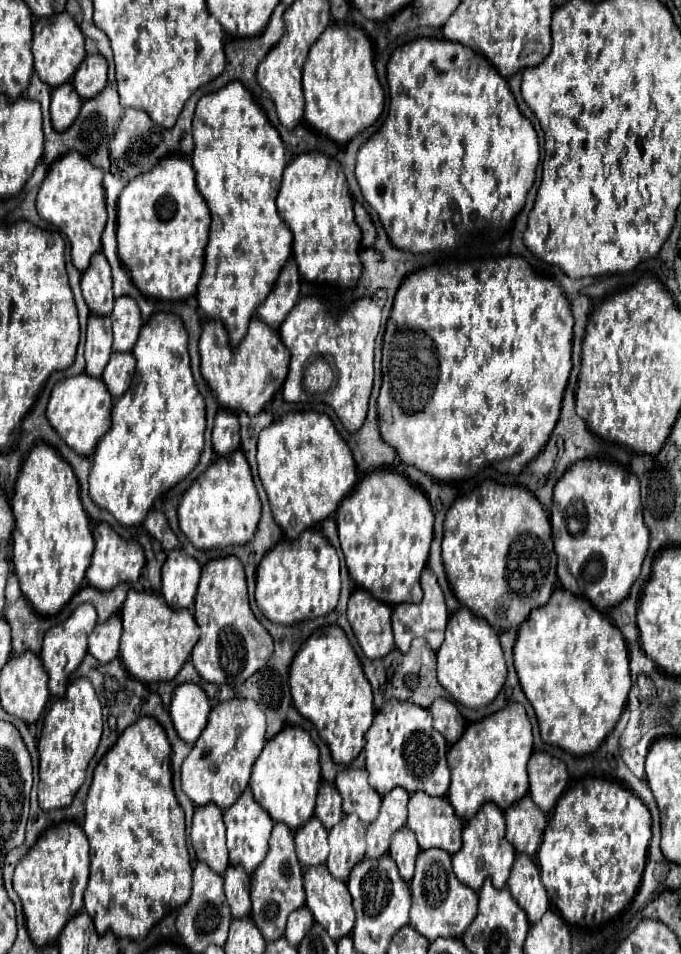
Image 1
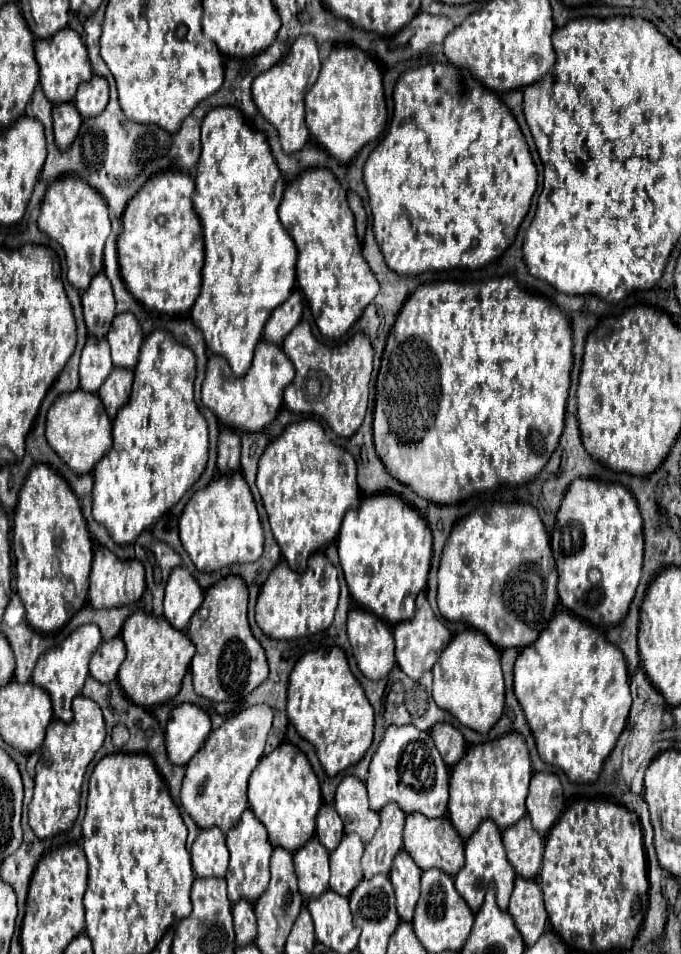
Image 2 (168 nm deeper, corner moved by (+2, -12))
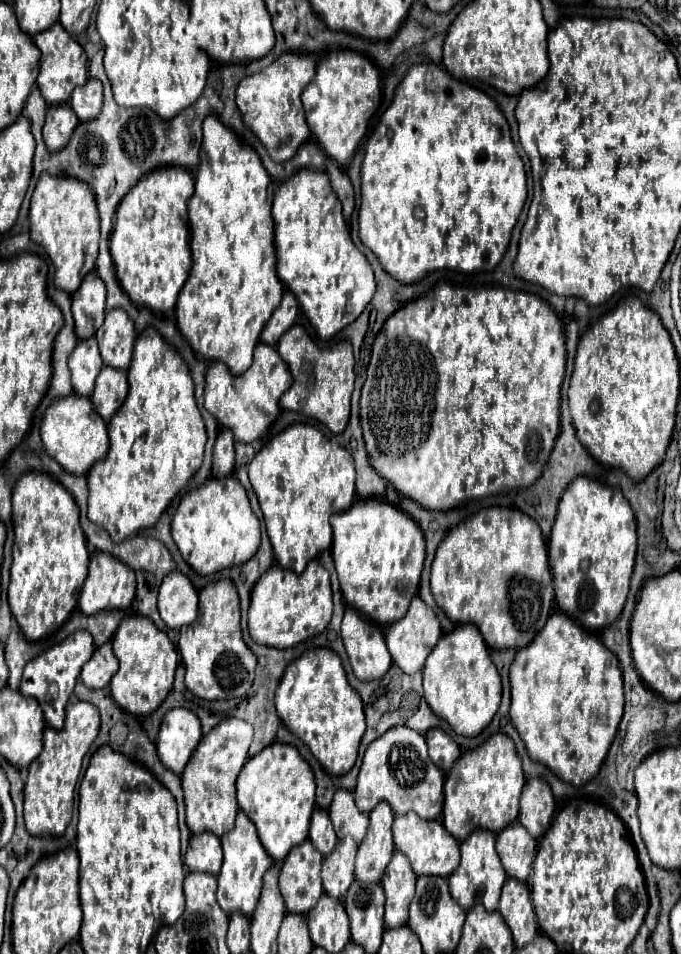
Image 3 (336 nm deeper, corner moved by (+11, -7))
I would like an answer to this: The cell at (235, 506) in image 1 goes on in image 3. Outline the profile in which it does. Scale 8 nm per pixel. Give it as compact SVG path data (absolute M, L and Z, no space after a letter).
M228 475L228 479L210 477L180 499L172 519L172 539L184 561L198 575L210 575L230 565L242 565L256 555L260 547L260 521L250 509L246 489L234 475Z

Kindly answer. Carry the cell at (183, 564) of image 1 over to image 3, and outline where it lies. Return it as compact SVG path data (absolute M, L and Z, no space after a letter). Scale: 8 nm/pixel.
M170 571L160 585L158 611L162 621L178 631L182 625L188 625L198 615L198 593L190 579L180 571Z

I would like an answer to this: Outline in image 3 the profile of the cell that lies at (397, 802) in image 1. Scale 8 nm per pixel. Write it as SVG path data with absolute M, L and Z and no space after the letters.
M380 801L368 815L370 815L368 835L358 845L358 855L356 855L356 879L380 881L394 853L394 841L390 831L394 813L388 807L388 803Z

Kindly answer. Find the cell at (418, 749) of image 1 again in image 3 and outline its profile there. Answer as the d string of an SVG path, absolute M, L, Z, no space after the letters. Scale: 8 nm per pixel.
M392 727L368 745L358 773L354 797L362 813L370 813L376 803L388 801L396 815L414 811L424 819L438 819L444 803L442 785L444 773L430 761L424 735L412 731L410 727Z

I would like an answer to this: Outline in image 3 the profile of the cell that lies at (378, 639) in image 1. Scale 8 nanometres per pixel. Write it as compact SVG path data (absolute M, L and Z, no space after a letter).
M348 609L342 619L342 641L354 675L360 681L374 681L386 675L392 659L386 649L384 633L376 623Z

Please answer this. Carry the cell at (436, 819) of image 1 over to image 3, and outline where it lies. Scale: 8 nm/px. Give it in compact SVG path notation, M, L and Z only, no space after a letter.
M404 813L404 815L398 815L394 819L392 833L394 833L396 849L410 859L416 875L448 877L460 863L458 841L452 839L452 835L448 835L444 823L438 819L436 821L424 821L416 813Z

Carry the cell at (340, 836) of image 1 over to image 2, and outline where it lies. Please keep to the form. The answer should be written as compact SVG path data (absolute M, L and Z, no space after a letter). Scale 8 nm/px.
M345 834L337 850L331 854L331 890L349 896L353 888L363 880L361 872L361 856L363 856L365 844L359 836Z

